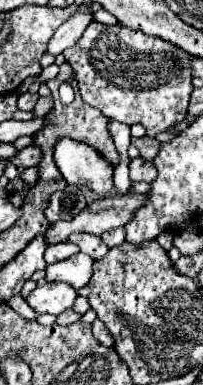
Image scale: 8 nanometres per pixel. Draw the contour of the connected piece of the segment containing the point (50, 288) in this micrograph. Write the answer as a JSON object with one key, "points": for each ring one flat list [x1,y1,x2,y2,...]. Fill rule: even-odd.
{"points":[[44,283,38,285,30,295,28,295,28,305,38,313,50,313,50,315,60,315,62,311,70,309,74,299,76,299,76,289,72,289,66,283]]}

